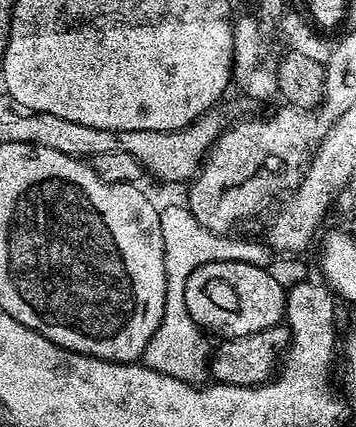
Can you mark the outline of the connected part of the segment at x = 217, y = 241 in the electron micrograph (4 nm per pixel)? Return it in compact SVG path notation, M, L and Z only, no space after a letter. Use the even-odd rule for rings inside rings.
M183 203L163 205L160 208L162 222L162 246L166 262L166 306L158 330L150 338L144 356L150 358L150 367L155 372L184 380L187 384L199 385L203 376L210 372L209 337L195 324L194 318L186 310L186 282L198 266L215 260L246 260L259 268L269 268L274 252L267 243L258 244L254 240L235 240L232 234L221 234L206 230L198 218Z

